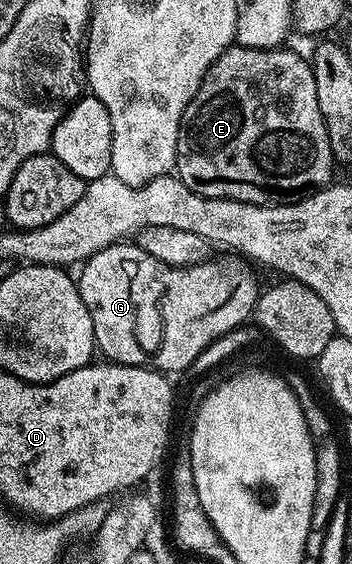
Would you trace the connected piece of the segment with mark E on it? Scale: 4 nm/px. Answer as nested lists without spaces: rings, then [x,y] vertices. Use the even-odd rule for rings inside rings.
[[[230,46],[207,70],[195,98],[181,115],[175,175],[195,194],[248,204],[293,204],[334,183],[331,138],[319,110],[313,65],[289,46]]]

